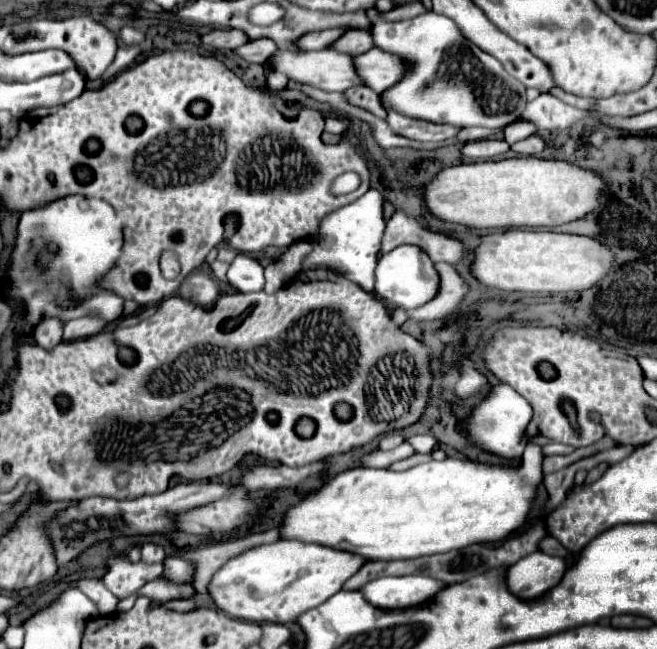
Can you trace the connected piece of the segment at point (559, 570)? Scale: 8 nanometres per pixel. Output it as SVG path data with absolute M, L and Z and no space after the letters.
M535 551L507 571L507 585L519 599L535 599L553 589L567 569L565 559Z

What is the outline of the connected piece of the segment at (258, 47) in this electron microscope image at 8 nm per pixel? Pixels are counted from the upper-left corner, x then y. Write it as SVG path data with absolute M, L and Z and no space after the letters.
M257 39L257 41L247 41L245 45L237 47L233 53L245 59L247 63L263 63L275 49L277 45L271 39Z

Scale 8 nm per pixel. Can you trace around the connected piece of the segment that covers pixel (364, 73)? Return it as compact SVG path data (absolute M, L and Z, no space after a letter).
M371 49L367 53L355 55L353 65L355 65L355 71L357 71L359 79L363 81L363 85L367 85L369 89L373 89L377 93L391 87L393 81L399 81L399 77L403 77L403 69L407 69L407 65L403 65L403 61L383 53L379 49Z

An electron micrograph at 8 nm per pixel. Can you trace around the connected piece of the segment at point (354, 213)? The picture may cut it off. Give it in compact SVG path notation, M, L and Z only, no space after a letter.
M369 189L357 201L331 211L319 225L319 233L311 239L313 249L301 261L301 271L309 269L331 269L349 281L357 283L363 291L373 291L373 271L381 247L381 235L385 229L383 221L383 197L379 191Z

